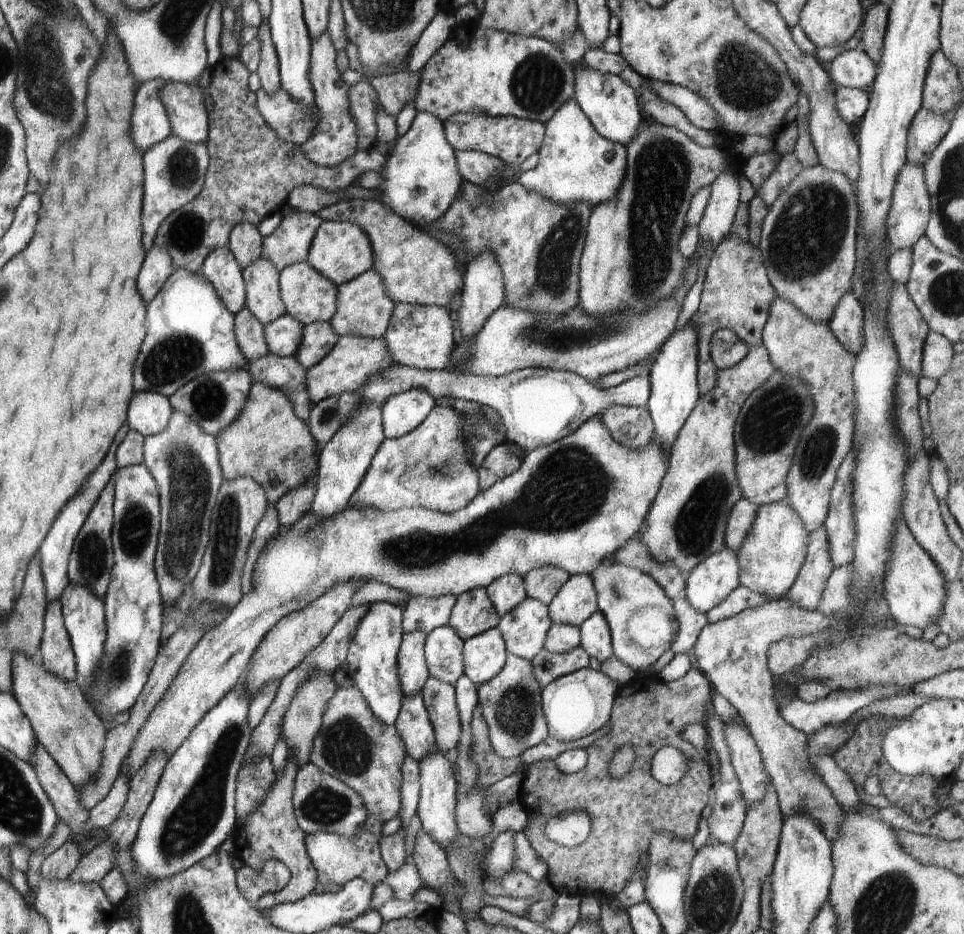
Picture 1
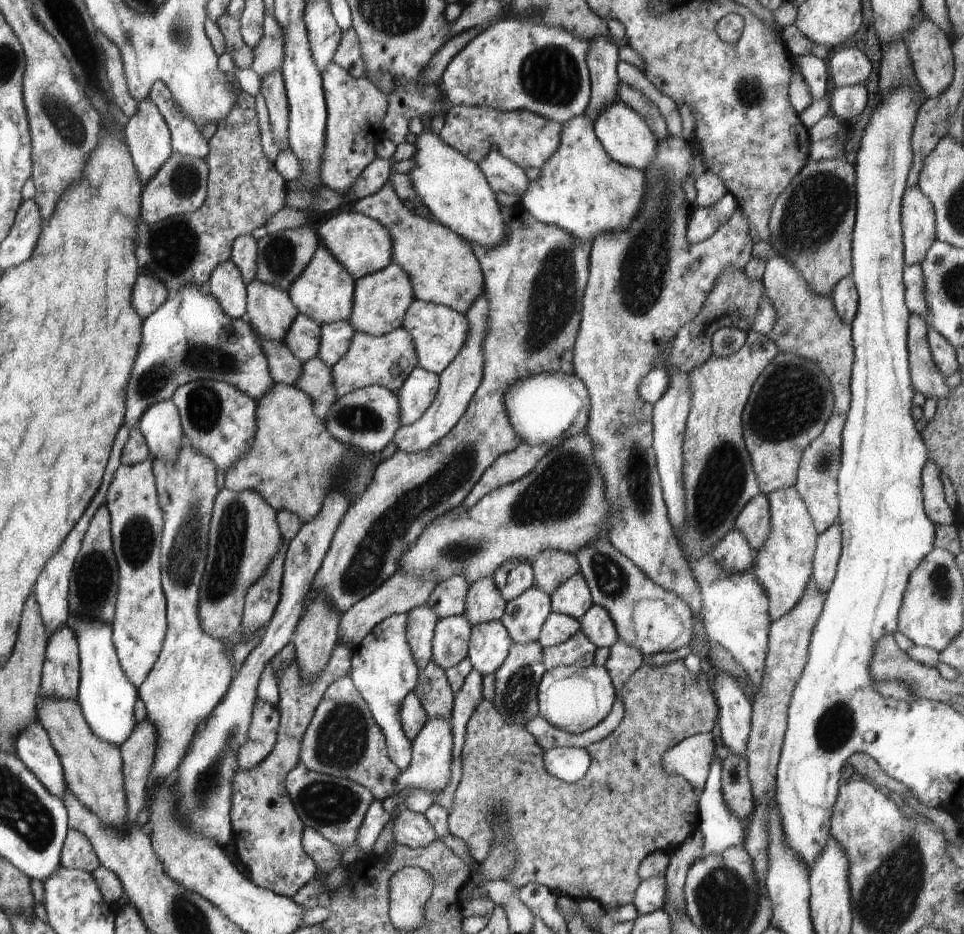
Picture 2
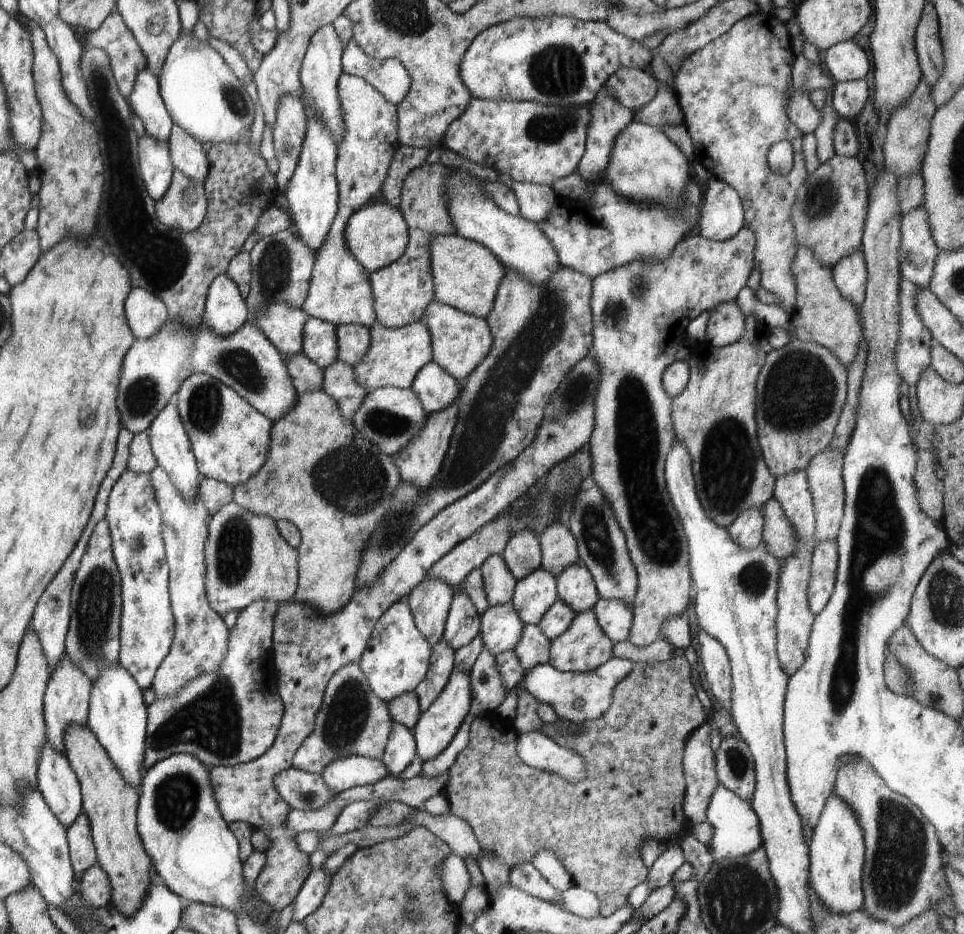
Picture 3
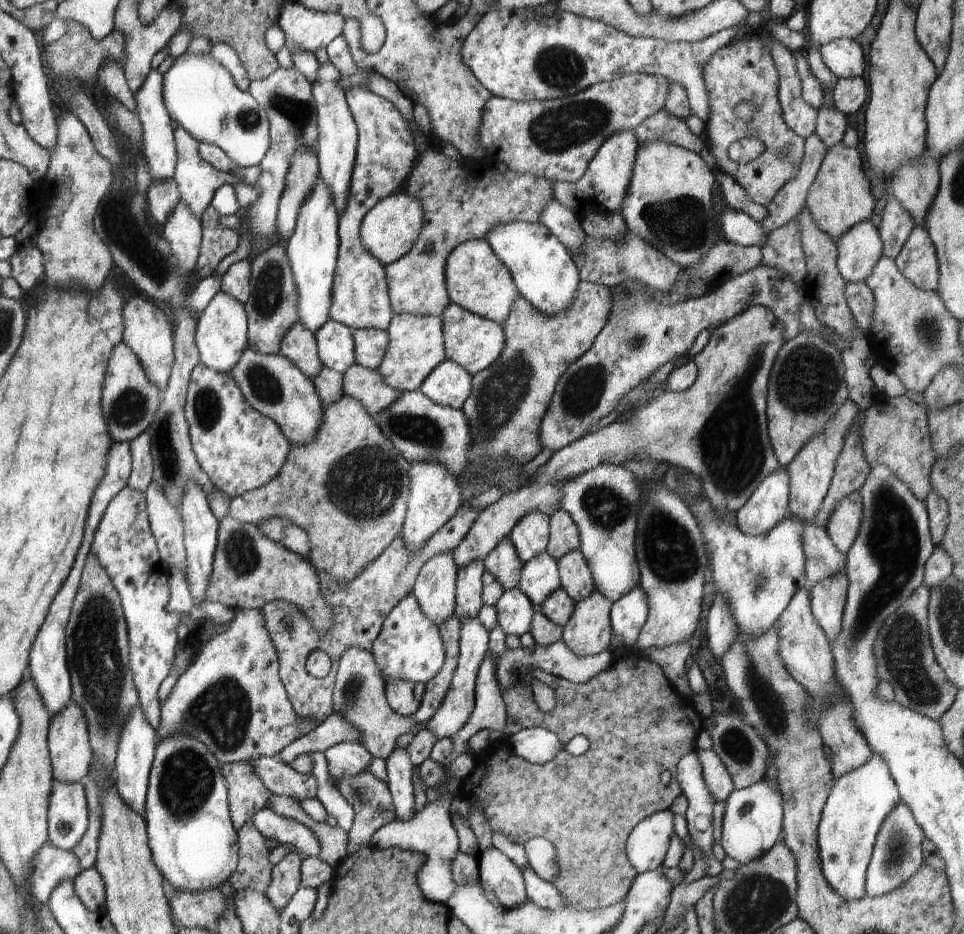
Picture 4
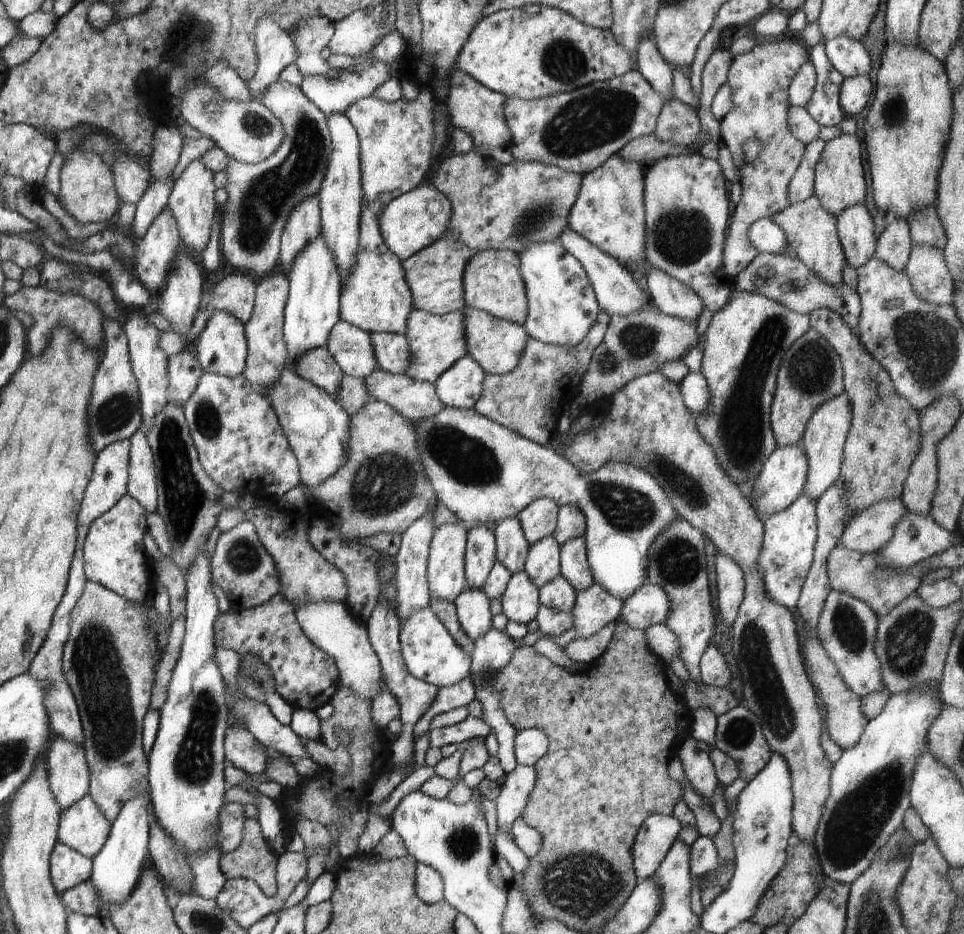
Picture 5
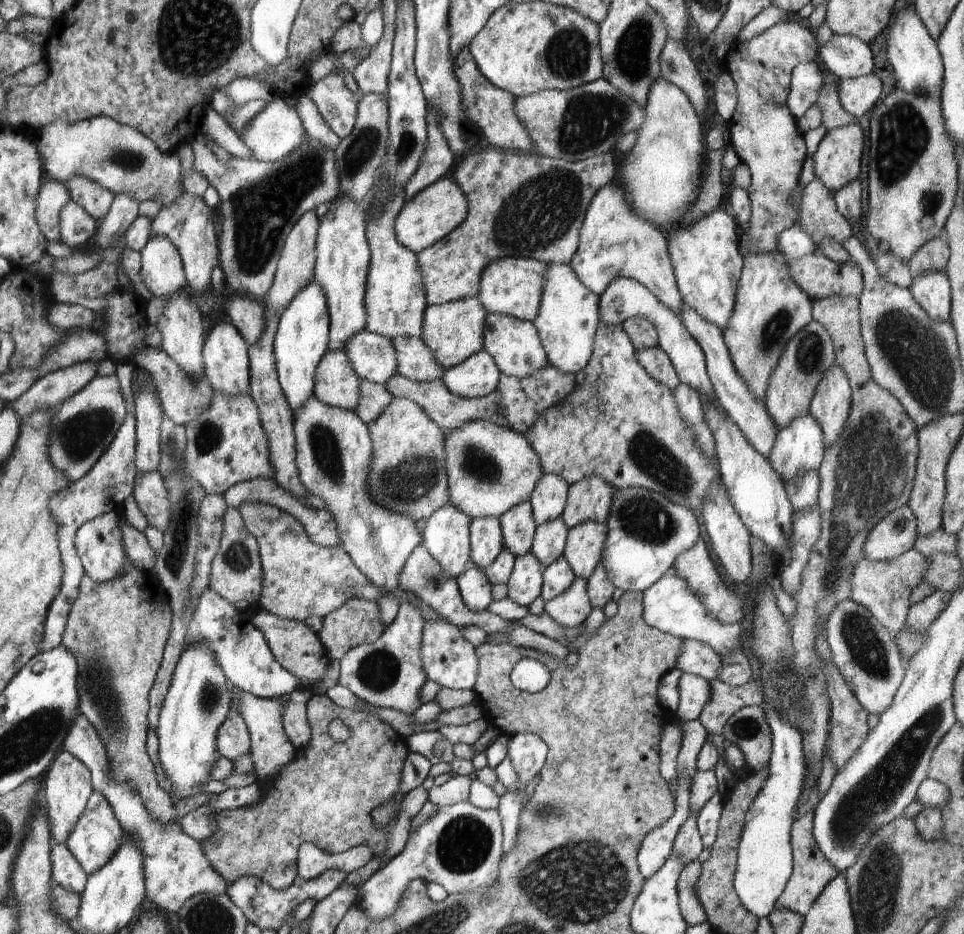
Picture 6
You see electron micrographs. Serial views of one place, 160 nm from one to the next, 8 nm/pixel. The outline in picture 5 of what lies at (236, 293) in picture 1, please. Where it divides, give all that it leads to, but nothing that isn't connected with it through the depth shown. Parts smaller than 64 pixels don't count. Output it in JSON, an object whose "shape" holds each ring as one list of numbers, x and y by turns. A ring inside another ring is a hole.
{"shape":[[214,311,191,349,204,371,225,377,240,376,244,373,247,361,245,324,228,311]]}

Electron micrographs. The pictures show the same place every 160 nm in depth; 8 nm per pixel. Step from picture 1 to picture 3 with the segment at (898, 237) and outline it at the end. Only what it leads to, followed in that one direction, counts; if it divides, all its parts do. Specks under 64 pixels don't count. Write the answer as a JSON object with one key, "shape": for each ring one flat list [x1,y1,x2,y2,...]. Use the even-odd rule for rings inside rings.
{"shape":[[924,206,910,210,901,218,900,248,898,248,898,270,901,277,921,288,929,288,938,258,937,248]]}

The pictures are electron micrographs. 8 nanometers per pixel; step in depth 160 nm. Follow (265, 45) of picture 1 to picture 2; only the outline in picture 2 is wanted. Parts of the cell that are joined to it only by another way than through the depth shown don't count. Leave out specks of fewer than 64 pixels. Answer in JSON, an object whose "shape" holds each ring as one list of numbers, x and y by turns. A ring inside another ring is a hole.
{"shape":[[281,70,268,73,262,80,260,93,265,98,272,132,282,149,290,149,288,130,288,99]]}

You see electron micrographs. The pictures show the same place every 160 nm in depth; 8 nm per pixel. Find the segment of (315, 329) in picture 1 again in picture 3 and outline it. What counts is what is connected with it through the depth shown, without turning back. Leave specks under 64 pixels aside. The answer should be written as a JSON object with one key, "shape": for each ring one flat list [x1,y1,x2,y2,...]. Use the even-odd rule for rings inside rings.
{"shape":[[360,325,336,327,338,336,338,361,346,366,356,366,370,350,370,330]]}

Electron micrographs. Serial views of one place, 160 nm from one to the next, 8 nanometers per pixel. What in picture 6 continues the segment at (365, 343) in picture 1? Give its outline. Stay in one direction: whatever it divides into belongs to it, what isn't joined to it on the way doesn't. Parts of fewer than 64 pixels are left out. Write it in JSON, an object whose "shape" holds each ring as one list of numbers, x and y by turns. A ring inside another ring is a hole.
{"shape":[[478,297,442,303,438,306,427,305,423,312,422,334,420,338,433,352,434,360,437,360,437,363,444,371,483,350,482,333,484,321,488,313,478,300]]}

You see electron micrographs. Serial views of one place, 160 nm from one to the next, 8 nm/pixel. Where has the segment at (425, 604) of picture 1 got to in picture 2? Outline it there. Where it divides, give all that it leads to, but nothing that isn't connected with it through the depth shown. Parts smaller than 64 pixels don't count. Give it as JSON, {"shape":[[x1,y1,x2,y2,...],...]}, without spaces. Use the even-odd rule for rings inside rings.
{"shape":[[462,575,438,583,428,595,425,604,433,609,437,618,463,615,466,612,466,595,469,582]]}

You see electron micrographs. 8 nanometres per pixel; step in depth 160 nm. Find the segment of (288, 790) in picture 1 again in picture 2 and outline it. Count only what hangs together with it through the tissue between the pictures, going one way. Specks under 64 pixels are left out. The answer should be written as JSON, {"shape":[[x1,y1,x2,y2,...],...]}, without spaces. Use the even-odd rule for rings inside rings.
{"shape":[[338,641,329,664,312,683,300,678,295,659,287,670,278,672,279,729,276,744,257,767,246,770,239,768,232,781,231,844,240,863,248,869,250,880,256,886,274,891,277,895,292,898,319,874,316,863,305,853,302,844,303,822,291,803,285,778,300,763,304,733,326,689,340,677,349,674,352,653,352,649]]}

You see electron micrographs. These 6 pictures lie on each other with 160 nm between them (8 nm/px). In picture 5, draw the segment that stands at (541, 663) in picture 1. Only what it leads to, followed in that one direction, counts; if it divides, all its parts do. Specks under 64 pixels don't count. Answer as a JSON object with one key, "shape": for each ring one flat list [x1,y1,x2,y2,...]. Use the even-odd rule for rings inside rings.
{"shape":[[592,583,586,590,577,593,571,610,575,638,588,638,598,634,606,624,619,620,622,599,613,597,604,587]]}

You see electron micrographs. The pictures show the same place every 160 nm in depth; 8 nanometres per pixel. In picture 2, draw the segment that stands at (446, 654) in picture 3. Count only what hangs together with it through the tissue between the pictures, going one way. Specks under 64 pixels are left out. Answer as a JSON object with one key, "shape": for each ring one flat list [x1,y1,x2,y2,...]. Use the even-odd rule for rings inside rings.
{"shape":[[433,660,420,672,413,690,420,699,429,719,451,718,455,696,446,679,446,673]]}

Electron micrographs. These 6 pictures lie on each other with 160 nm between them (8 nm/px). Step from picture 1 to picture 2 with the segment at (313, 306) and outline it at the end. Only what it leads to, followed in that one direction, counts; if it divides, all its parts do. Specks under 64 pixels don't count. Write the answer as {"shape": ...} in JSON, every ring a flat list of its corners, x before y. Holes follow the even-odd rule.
{"shape":[[318,245,312,260,306,268,292,281,289,286,289,297,296,310,315,320,318,324,346,321,350,316,353,305,355,280,345,271,329,250]]}

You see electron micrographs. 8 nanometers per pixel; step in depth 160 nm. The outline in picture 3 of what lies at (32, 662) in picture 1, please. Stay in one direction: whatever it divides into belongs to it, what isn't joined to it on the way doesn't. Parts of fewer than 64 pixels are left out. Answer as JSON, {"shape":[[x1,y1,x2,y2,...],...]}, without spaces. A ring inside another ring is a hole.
{"shape":[[66,726,66,730,64,754,80,782,82,808,90,818,97,865,104,870,110,882,114,910,124,916,132,916,142,906,146,890,150,890,152,866,137,832,138,791,130,788,126,780,122,780,122,774,87,726]]}

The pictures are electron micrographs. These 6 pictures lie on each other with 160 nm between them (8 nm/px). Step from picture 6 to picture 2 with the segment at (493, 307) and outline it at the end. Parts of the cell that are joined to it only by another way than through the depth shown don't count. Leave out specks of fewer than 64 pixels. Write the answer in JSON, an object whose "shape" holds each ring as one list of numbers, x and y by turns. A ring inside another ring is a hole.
{"shape":[[390,181,378,193,358,199,350,210,376,219,386,227,391,238,392,263,401,267,410,279,414,299,444,305,464,315,475,298,484,293,482,269,471,246,442,223,412,214,394,192]]}

